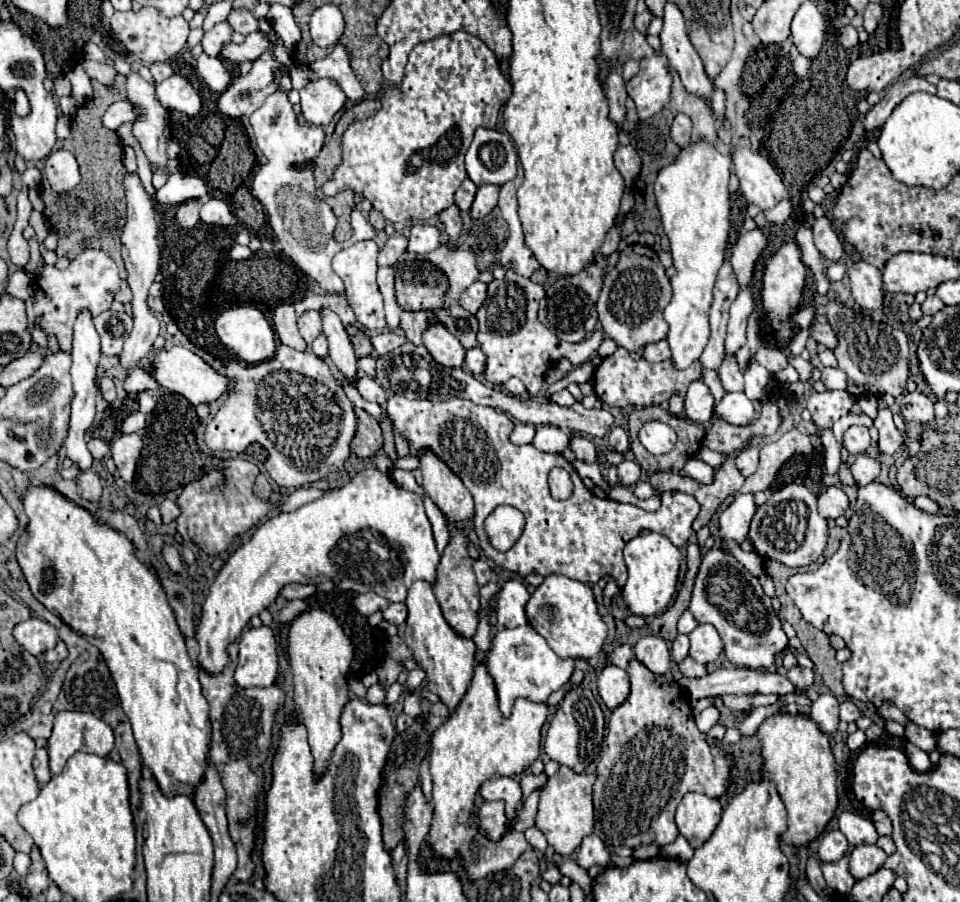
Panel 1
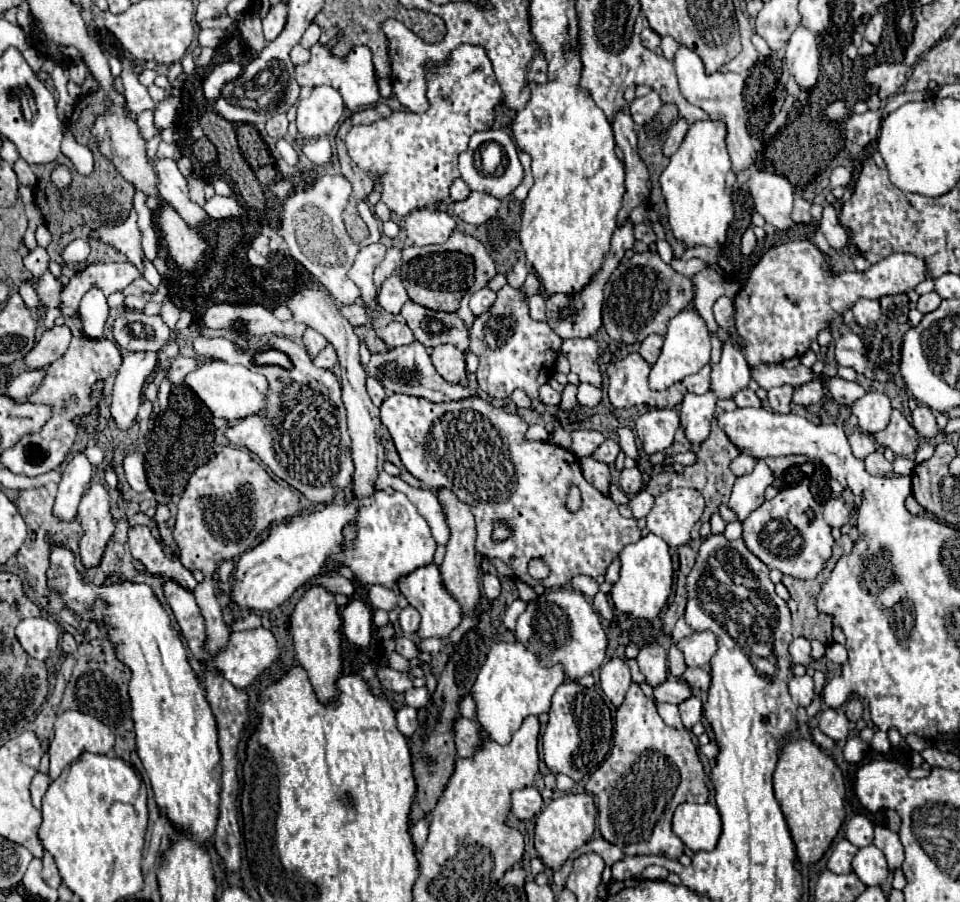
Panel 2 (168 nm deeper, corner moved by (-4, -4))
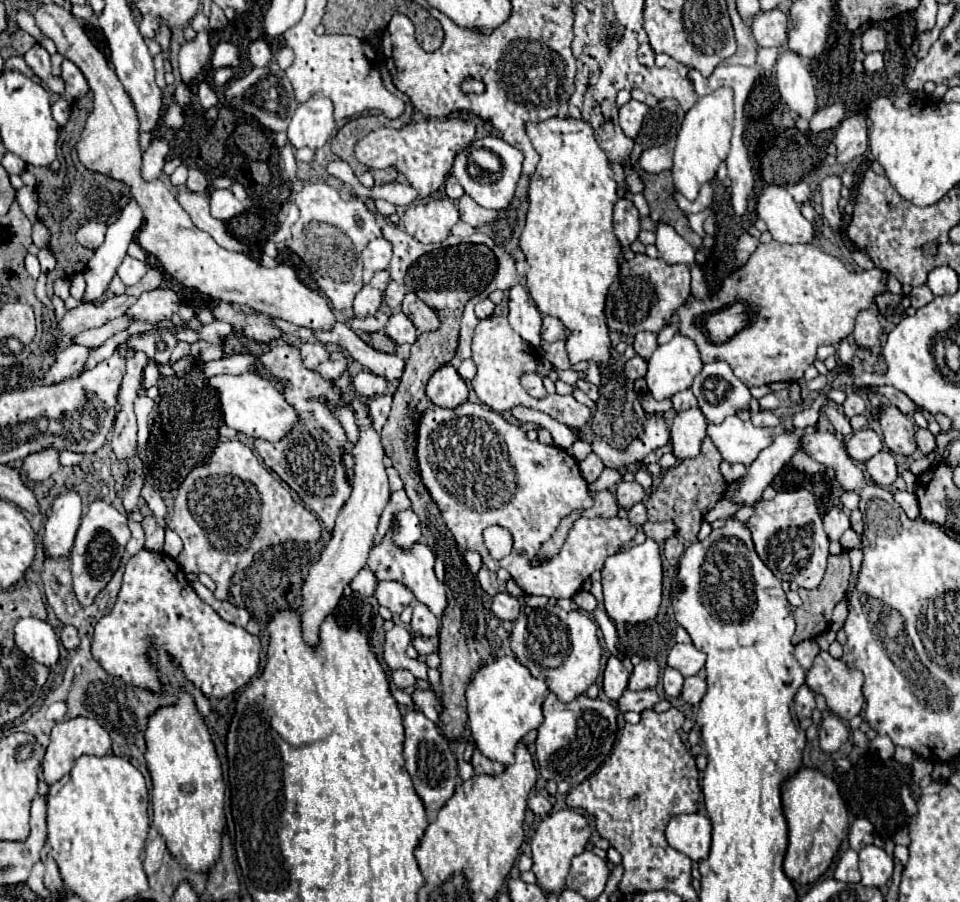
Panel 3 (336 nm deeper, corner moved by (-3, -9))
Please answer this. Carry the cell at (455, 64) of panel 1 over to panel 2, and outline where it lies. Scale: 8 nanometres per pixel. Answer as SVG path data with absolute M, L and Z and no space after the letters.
M458 45L450 51L446 63L436 65L428 61L426 65L426 97L430 107L416 115L410 111L394 111L390 117L384 117L372 125L356 125L346 135L344 143L348 147L350 159L370 177L378 175L378 185L382 187L382 203L388 205L398 217L406 217L412 211L432 207L450 197L450 185L460 177L458 173L458 155L468 149L468 141L476 131L490 129L496 119L496 107L504 101L502 89L494 77L492 61L486 51L478 45Z

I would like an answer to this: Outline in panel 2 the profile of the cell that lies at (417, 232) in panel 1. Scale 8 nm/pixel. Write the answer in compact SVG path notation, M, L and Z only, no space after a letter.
M420 209L406 217L406 233L416 247L446 243L454 225L456 223L448 213L436 213L432 209Z

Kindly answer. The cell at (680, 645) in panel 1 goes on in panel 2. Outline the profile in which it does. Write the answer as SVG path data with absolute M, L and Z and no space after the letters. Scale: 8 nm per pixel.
M672 645L670 651L668 651L668 665L670 665L670 673L672 673L674 677L682 677L682 673L686 671L684 655L682 655L682 651L680 651L676 645Z

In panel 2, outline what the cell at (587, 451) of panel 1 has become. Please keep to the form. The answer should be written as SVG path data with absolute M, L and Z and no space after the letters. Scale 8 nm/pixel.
M580 457L580 467L582 467L582 475L586 477L586 481L590 481L600 493L608 493L608 485L610 485L610 467L604 461L594 461L594 457Z

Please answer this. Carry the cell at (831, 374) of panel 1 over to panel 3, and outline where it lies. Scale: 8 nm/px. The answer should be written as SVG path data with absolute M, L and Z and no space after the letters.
M849 394L847 400L845 400L845 404L843 404L843 410L845 410L845 414L851 418L851 416L855 416L855 414L865 414L867 404L865 404L865 400L863 400L861 396Z

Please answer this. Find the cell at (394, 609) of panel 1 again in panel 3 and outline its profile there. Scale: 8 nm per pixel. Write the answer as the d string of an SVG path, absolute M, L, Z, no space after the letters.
M421 602L413 606L413 620L411 620L411 632L419 636L437 636L439 634L439 618Z

